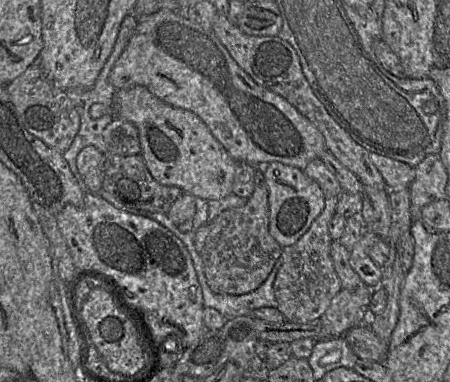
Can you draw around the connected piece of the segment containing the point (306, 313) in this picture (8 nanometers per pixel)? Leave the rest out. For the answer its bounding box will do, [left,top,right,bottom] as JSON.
[273,197,342,323]

